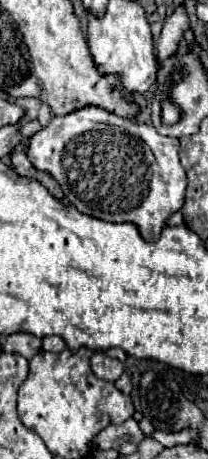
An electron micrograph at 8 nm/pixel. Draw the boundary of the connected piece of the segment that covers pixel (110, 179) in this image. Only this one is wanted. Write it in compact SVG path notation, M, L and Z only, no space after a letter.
M83 107L83 109L73 111L73 113L69 113L69 115L53 117L51 123L49 123L45 129L37 131L35 135L31 135L31 139L29 139L29 149L27 149L27 157L29 157L29 161L31 161L31 165L33 165L35 169L45 171L45 173L51 173L51 175L57 179L57 183L61 185L61 189L63 189L63 193L65 193L65 199L67 199L71 205L75 205L81 213L87 213L87 215L97 217L97 219L113 221L113 223L125 223L125 221L135 223L137 229L139 229L139 233L141 233L141 237L143 237L145 241L157 241L161 229L165 227L165 221L167 221L175 211L179 211L179 209L183 207L185 189L187 189L187 177L185 177L185 171L183 171L181 163L179 163L179 139L159 135L159 133L157 133L153 127L149 127L149 125L143 125L143 123L135 123L135 121L117 117L115 113L109 113L109 111L99 109L99 107Z

